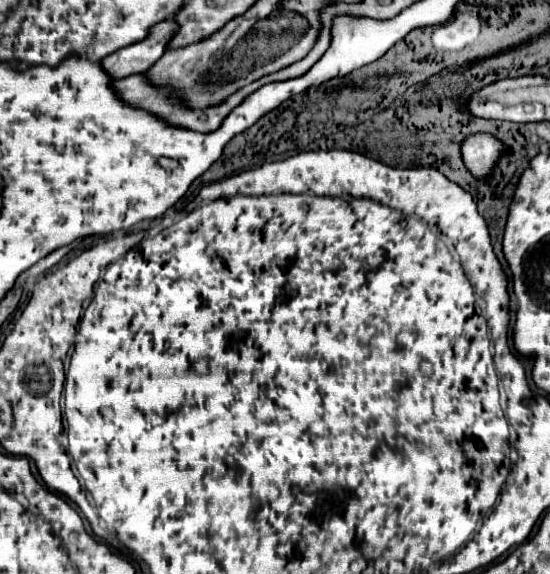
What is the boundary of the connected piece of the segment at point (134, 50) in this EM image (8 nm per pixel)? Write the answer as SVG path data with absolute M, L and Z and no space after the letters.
M163 20L157 26L153 26L151 34L145 40L127 46L125 50L117 50L109 54L107 58L103 58L101 66L105 68L107 74L111 74L111 80L143 74L153 66L153 62L157 62L163 56L165 46L175 34L175 30L177 24L173 20Z

